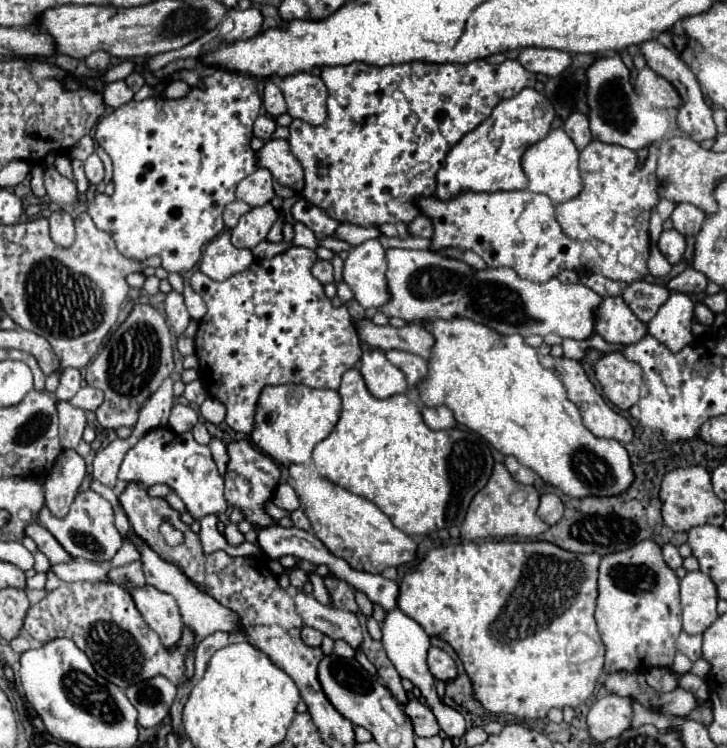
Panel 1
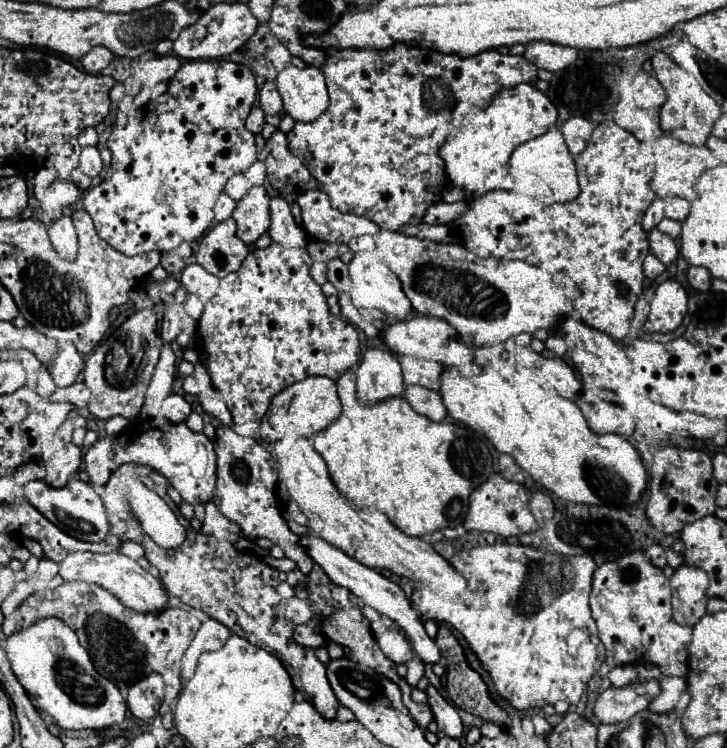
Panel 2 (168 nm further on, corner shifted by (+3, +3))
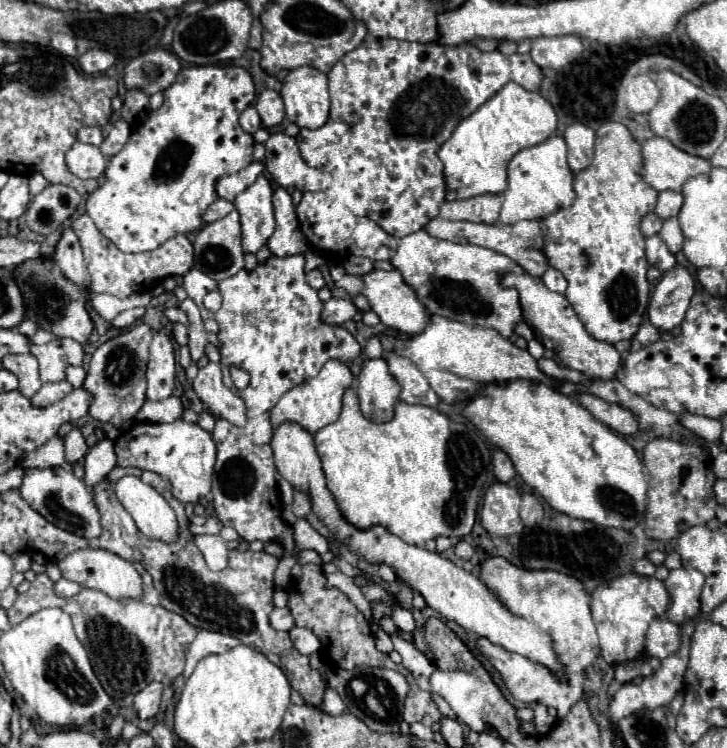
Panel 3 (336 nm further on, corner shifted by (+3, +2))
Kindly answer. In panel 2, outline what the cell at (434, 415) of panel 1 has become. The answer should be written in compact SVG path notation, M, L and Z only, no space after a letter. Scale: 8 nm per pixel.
M407 386L405 398L417 414L423 414L435 422L441 422L447 418L447 408L441 402L441 394L435 390L421 388L421 386Z

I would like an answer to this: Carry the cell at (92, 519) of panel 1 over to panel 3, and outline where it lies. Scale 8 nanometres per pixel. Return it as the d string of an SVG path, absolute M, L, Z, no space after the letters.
M65 467L31 469L23 477L23 485L19 487L19 493L21 489L23 489L23 499L53 525L85 539L95 539L101 535L101 521L99 521L99 511L95 507L93 493L91 489L87 489L83 481L79 481L71 473L71 469Z

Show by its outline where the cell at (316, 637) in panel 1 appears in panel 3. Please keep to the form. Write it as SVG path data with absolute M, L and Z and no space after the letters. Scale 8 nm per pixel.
M293 627L293 629L289 631L289 635L291 635L291 641L293 641L295 649L297 649L299 653L303 653L303 655L317 653L317 651L319 651L319 647L321 647L319 639L317 639L317 637L315 637L315 635L313 635L309 629Z

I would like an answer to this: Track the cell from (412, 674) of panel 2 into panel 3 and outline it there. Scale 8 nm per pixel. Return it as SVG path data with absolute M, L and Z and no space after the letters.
M391 635L391 641L395 645L395 651L403 657L403 667L409 669L413 677L419 677L419 675L429 677L435 671L435 665L413 643L401 639L399 635Z

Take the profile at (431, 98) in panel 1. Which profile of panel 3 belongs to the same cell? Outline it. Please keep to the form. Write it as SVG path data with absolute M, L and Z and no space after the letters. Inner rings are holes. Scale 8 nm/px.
M371 35L357 49L345 53L327 73L327 77L331 93L331 113L323 127L315 131L299 131L297 145L301 157L309 167L329 173L343 189L353 191L353 199L357 199L357 205L351 205L353 213L373 219L393 237L405 237L427 225L437 215L439 205L445 201L443 163L437 157L437 151L449 139L453 127L463 119L463 109L473 109L469 101L481 101L479 105L483 105L483 101L495 95L511 79L523 79L523 87L527 91L539 91L543 79L541 69L529 55L515 57L513 63L499 51L479 51L475 45L469 43L449 47L437 43L409 43L389 37L377 39ZM443 79L461 79L461 89L445 83Z

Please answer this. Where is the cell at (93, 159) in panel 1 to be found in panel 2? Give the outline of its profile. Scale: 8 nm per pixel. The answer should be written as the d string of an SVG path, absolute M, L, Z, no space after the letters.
M85 146L85 148L83 148L79 168L81 168L89 178L95 178L97 174L101 174L101 170L103 170L103 162L101 162L99 150L97 150L95 146Z

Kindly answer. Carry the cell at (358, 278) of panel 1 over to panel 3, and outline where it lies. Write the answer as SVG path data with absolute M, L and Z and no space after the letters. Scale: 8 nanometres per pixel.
M373 269L365 275L361 275L363 279L363 295L367 297L371 309L379 315L381 323L389 329L395 329L395 331L401 331L401 333L407 333L407 335L413 335L413 333L419 333L421 329L425 329L427 325L427 311L425 307L419 303L415 291L403 281L401 273L397 269L391 269L391 271L383 271L383 269Z

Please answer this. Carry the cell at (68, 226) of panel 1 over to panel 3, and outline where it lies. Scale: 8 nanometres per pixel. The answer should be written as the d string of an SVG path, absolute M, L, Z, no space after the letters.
M71 227L63 229L63 235L61 235L59 243L55 245L53 259L61 267L65 277L75 281L77 285L85 285L87 271L85 271L85 265L83 265L81 245L79 245L79 239L77 239L77 235Z

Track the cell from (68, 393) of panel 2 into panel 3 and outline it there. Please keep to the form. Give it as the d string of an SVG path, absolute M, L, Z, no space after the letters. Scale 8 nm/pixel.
M61 381L61 383L43 383L43 387L33 395L31 403L37 405L37 407L47 407L47 405L53 405L53 403L61 401L71 391L73 391L73 387L67 381Z

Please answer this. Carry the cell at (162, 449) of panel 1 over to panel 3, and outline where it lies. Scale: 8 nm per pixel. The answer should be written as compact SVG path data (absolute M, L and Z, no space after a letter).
M177 419L173 423L135 423L115 441L117 465L137 467L167 477L173 487L173 497L181 503L197 503L211 491L215 441L197 423Z

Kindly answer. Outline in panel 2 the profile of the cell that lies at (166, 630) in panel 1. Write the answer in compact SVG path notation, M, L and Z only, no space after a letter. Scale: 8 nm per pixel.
M59 530L59 576L65 582L71 580L81 580L87 584L99 584L103 588L107 588L111 594L115 594L127 608L135 610L135 612L161 612L165 610L169 604L169 594L165 592L165 586L161 584L161 578L153 576L149 570L143 570L135 560L119 554L119 552L111 552L107 538L100 543L88 543L77 540L61 530Z

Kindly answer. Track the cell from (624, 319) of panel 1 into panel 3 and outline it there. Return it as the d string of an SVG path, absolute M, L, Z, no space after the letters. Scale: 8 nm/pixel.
M615 121L603 123L603 125L597 129L597 137L595 137L595 157L593 157L591 165L585 167L583 171L579 171L579 173L575 175L573 189L575 189L575 193L577 193L577 199L573 201L571 207L559 209L559 211L551 213L549 217L545 217L545 219L541 221L541 229L543 229L543 233L545 233L545 249L543 249L543 253L545 253L547 261L549 261L549 265L555 267L555 269L559 269L559 271L565 275L565 279L569 281L569 287L567 287L567 291L565 291L567 301L569 301L569 303L573 305L573 309L577 311L577 317L581 319L581 323L585 325L585 329L587 329L595 339L605 341L605 343L617 343L617 341L623 341L623 339L633 339L633 335L637 333L639 323L641 323L641 319L643 319L643 313L645 313L645 309L647 309L647 303L649 303L649 281L647 281L647 277L645 277L649 263L647 263L647 259L645 259L645 237L643 237L639 225L641 225L641 219L655 209L655 205L657 205L657 191L643 181L641 169L643 169L641 145L631 137L629 129L627 129L625 125L621 125L621 123L615 123Z

